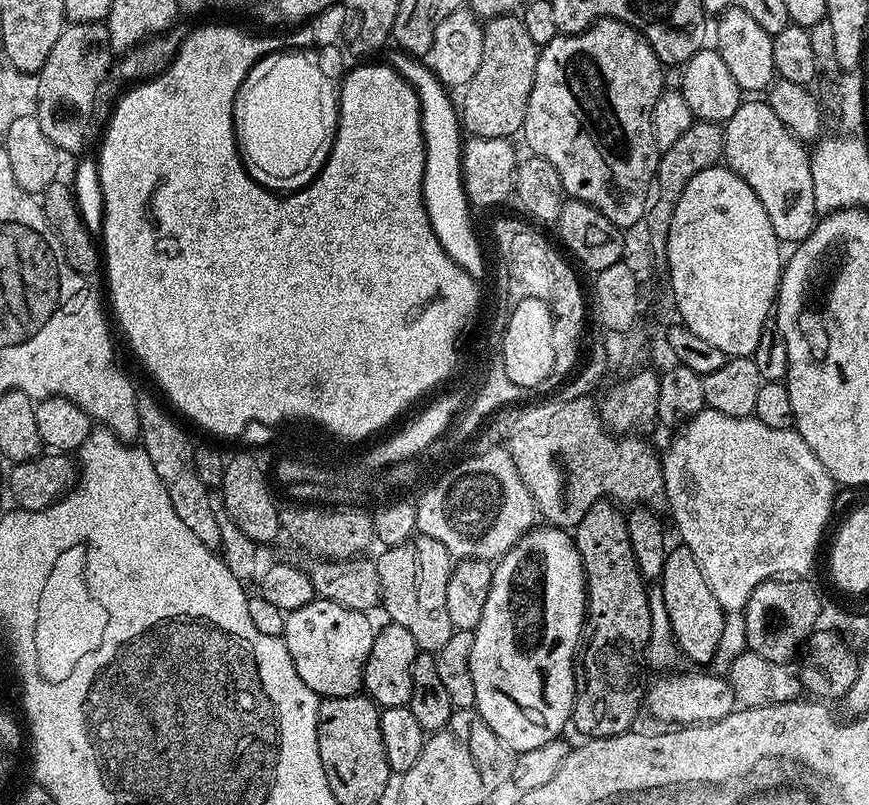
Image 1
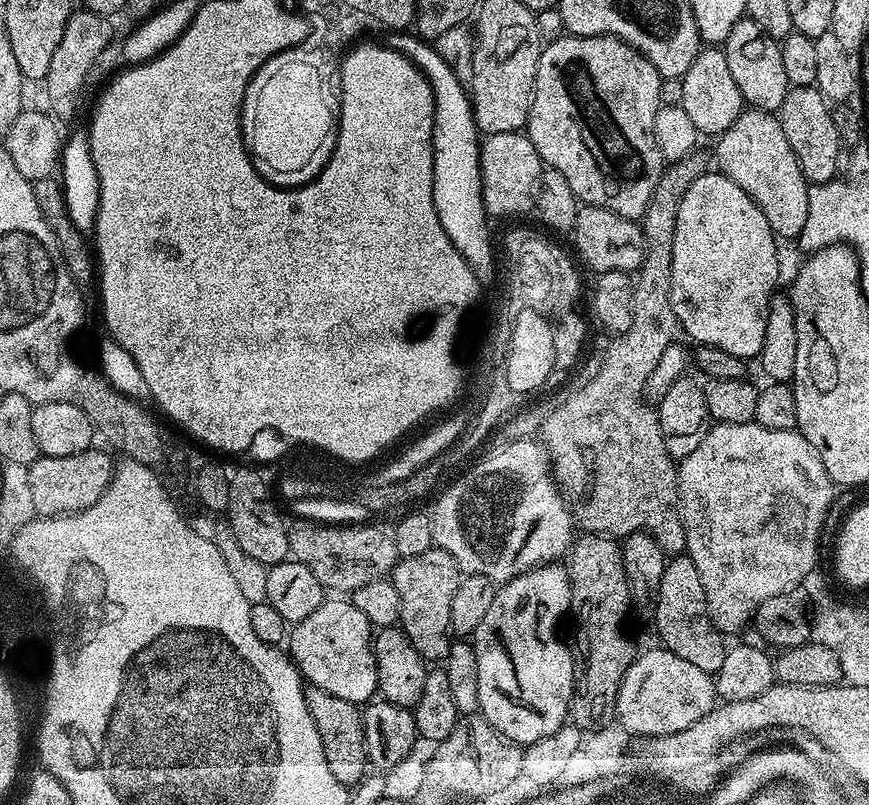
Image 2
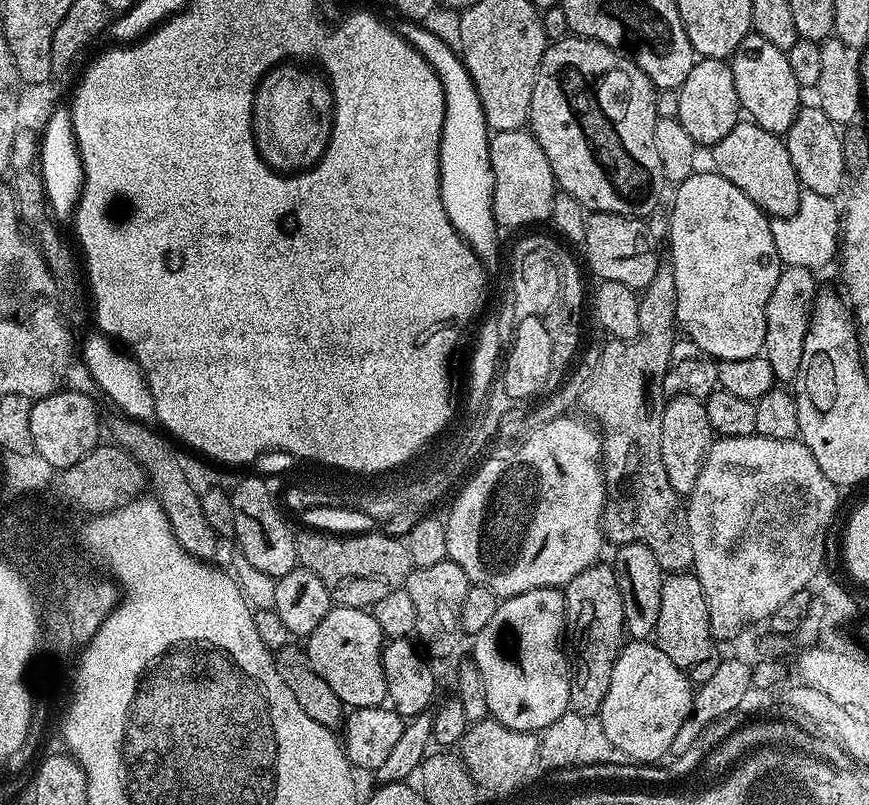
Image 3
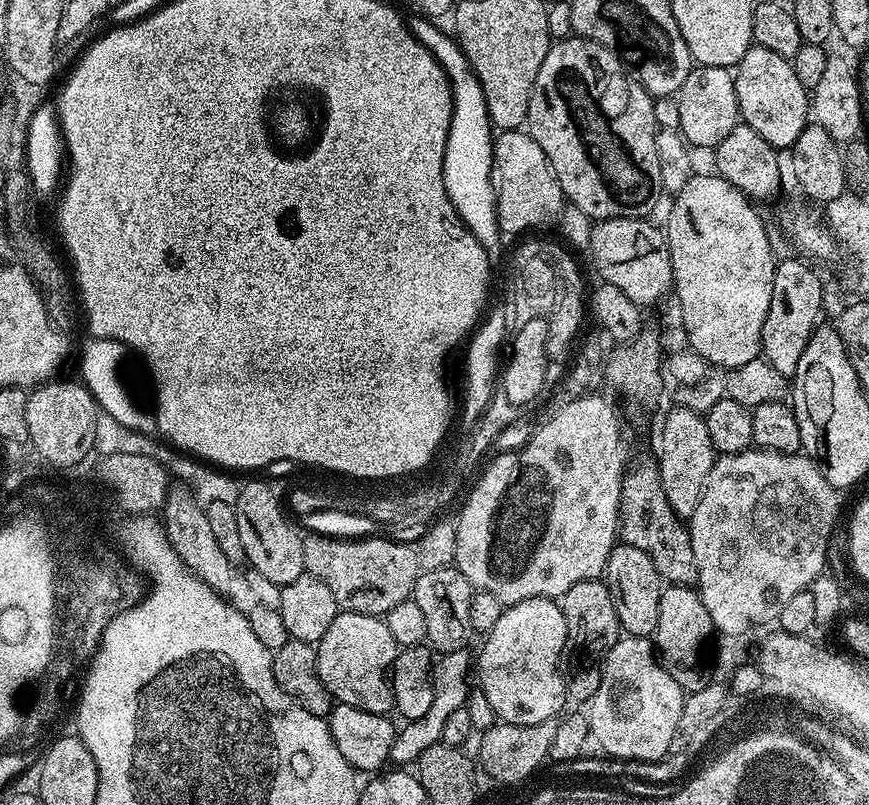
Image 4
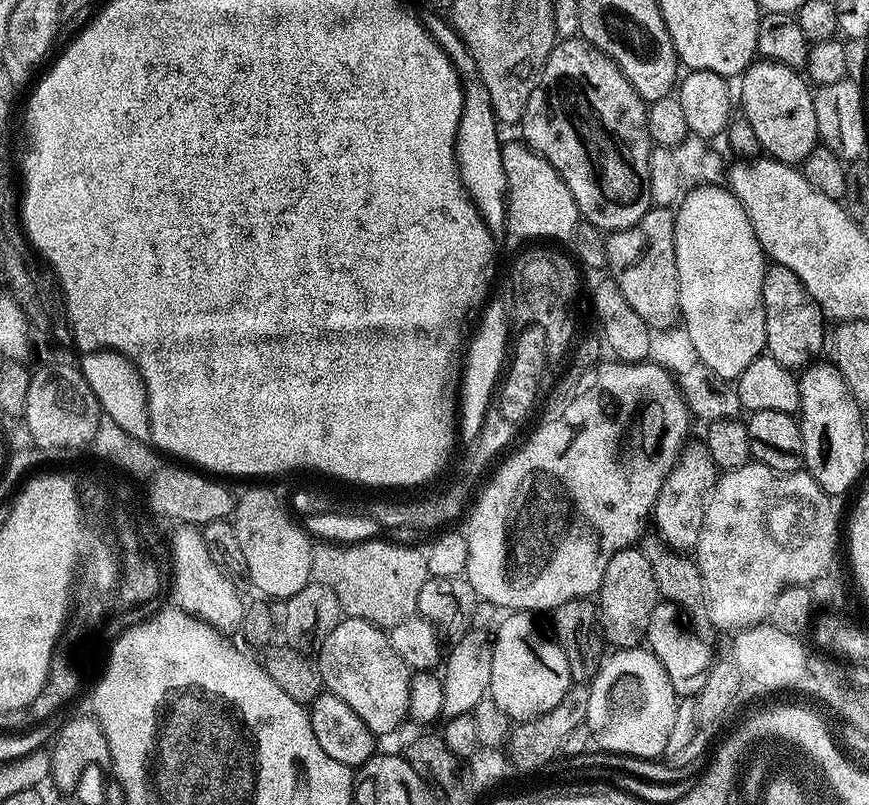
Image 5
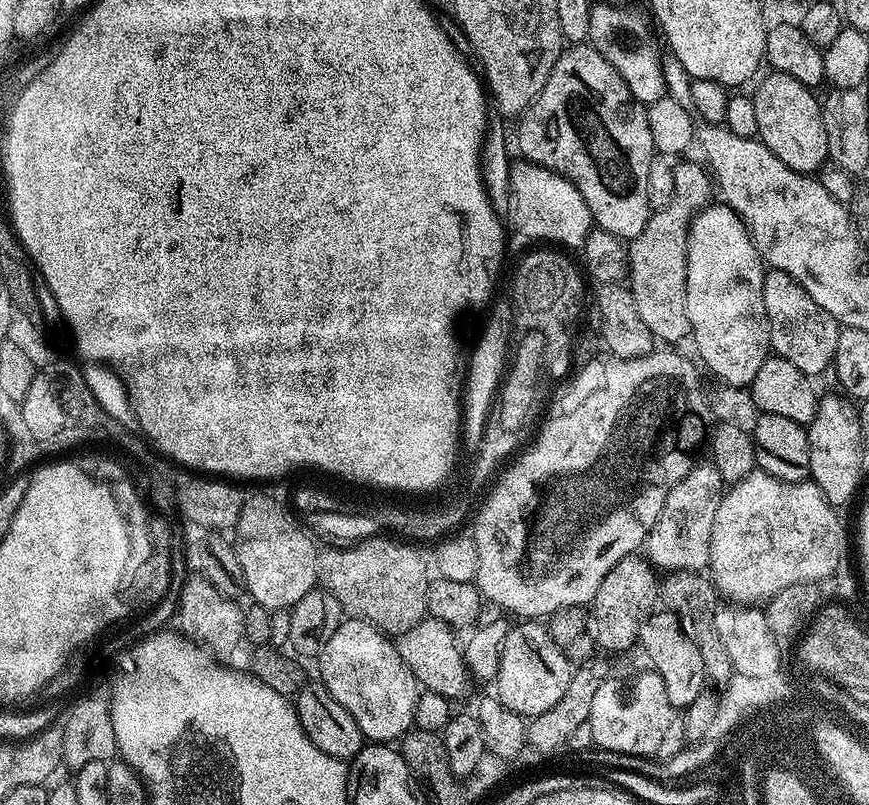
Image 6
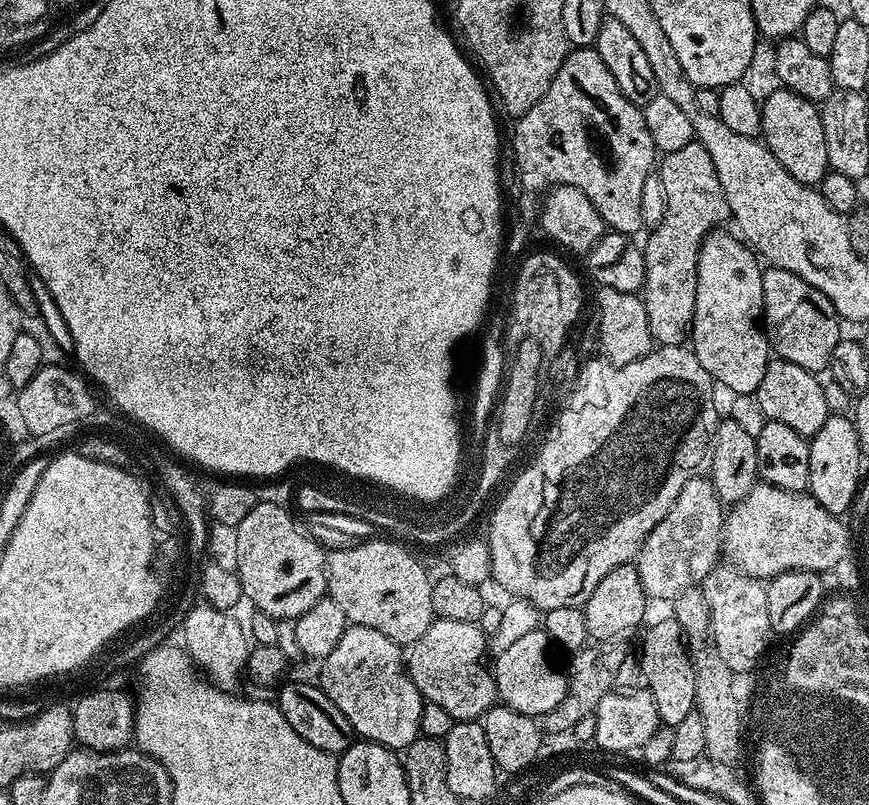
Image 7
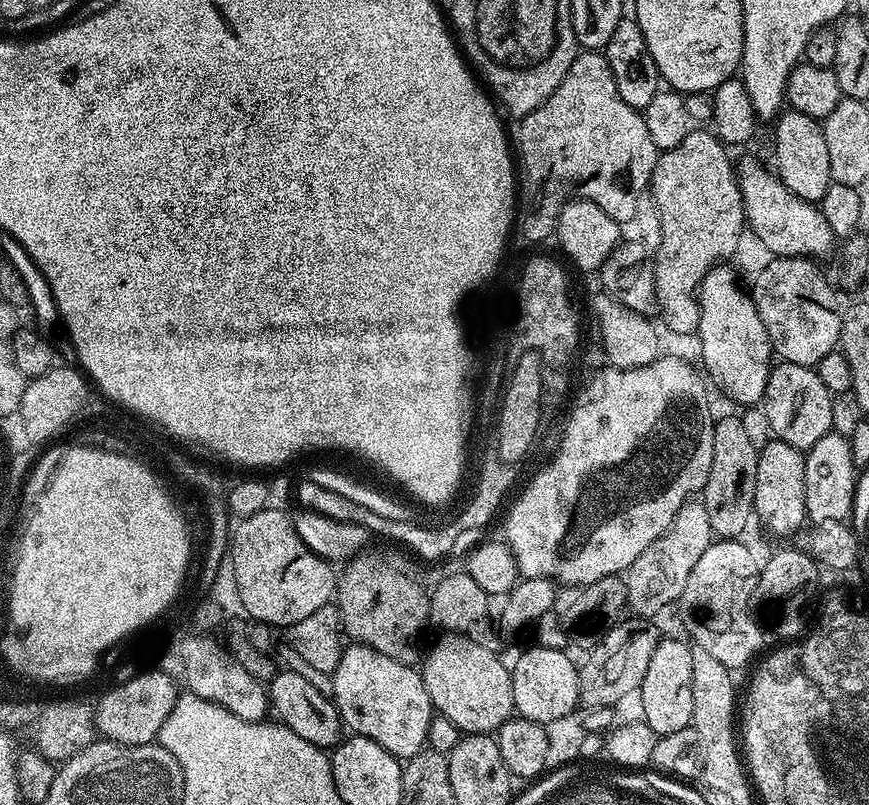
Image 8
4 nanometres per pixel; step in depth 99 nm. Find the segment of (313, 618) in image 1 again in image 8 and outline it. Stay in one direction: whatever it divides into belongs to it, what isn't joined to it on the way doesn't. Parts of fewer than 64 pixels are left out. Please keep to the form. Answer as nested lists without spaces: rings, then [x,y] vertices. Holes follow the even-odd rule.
[[[349,643],[340,653],[338,666],[331,672],[331,699],[340,711],[343,727],[349,733],[365,736],[397,760],[407,762],[423,752],[434,715],[423,675],[404,660],[395,660],[365,644]]]

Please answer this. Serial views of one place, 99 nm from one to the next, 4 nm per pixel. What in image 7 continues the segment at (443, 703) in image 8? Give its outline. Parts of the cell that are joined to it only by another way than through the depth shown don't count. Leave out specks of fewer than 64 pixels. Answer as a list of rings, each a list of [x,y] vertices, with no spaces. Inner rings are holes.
[[[436,618],[426,630],[426,634],[422,634],[422,638],[415,640],[407,649],[408,677],[414,682],[414,686],[418,686],[421,696],[427,703],[442,706],[442,710],[446,710],[446,714],[450,714],[453,721],[479,721],[484,712],[497,703],[496,677],[493,669],[489,665],[488,668],[484,665],[484,643],[486,644],[486,637],[476,624]]]

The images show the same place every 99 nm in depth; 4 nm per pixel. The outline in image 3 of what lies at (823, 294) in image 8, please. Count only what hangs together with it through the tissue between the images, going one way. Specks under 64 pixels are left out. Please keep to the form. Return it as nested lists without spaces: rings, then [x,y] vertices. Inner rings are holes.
[[[802,266],[781,267],[778,282],[770,294],[770,302],[766,302],[766,338],[762,355],[770,362],[770,370],[774,370],[777,381],[781,385],[791,385],[798,378],[798,370],[802,366],[802,350],[806,346],[806,330],[812,317],[812,303],[816,301],[818,287],[817,278],[810,269]]]

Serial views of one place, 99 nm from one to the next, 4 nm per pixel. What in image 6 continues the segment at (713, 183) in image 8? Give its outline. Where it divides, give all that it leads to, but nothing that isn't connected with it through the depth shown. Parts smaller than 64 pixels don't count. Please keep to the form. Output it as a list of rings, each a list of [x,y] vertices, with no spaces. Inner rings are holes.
[[[679,164],[674,167],[674,186],[676,193],[664,208],[657,208],[651,213],[642,230],[627,245],[628,259],[626,267],[626,283],[632,289],[634,306],[638,306],[638,315],[650,330],[650,334],[657,341],[665,340],[665,345],[676,346],[679,340],[689,339],[692,327],[690,318],[686,314],[686,254],[688,253],[688,225],[692,223],[693,216],[702,208],[708,207],[710,197],[714,192],[714,184],[709,173],[696,164]]]

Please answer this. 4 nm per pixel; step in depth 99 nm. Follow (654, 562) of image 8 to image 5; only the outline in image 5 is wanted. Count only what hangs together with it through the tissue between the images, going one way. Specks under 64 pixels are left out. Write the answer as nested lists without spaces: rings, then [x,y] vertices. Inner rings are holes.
[[[702,442],[685,443],[680,449],[676,465],[670,470],[662,490],[658,490],[656,504],[652,508],[651,519],[656,520],[655,531],[661,540],[677,550],[695,549],[698,534],[702,534],[702,518],[706,518],[708,499],[712,497],[712,488],[718,479],[718,469],[710,450]]]

